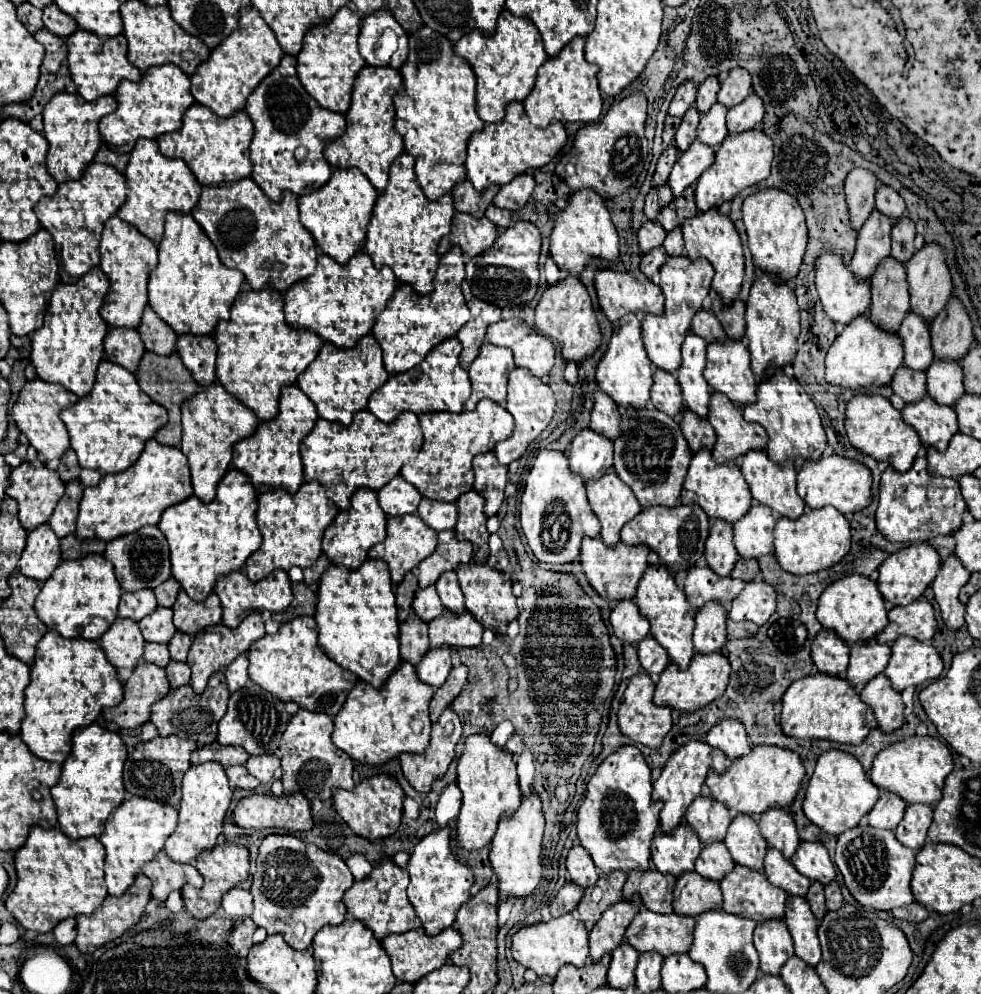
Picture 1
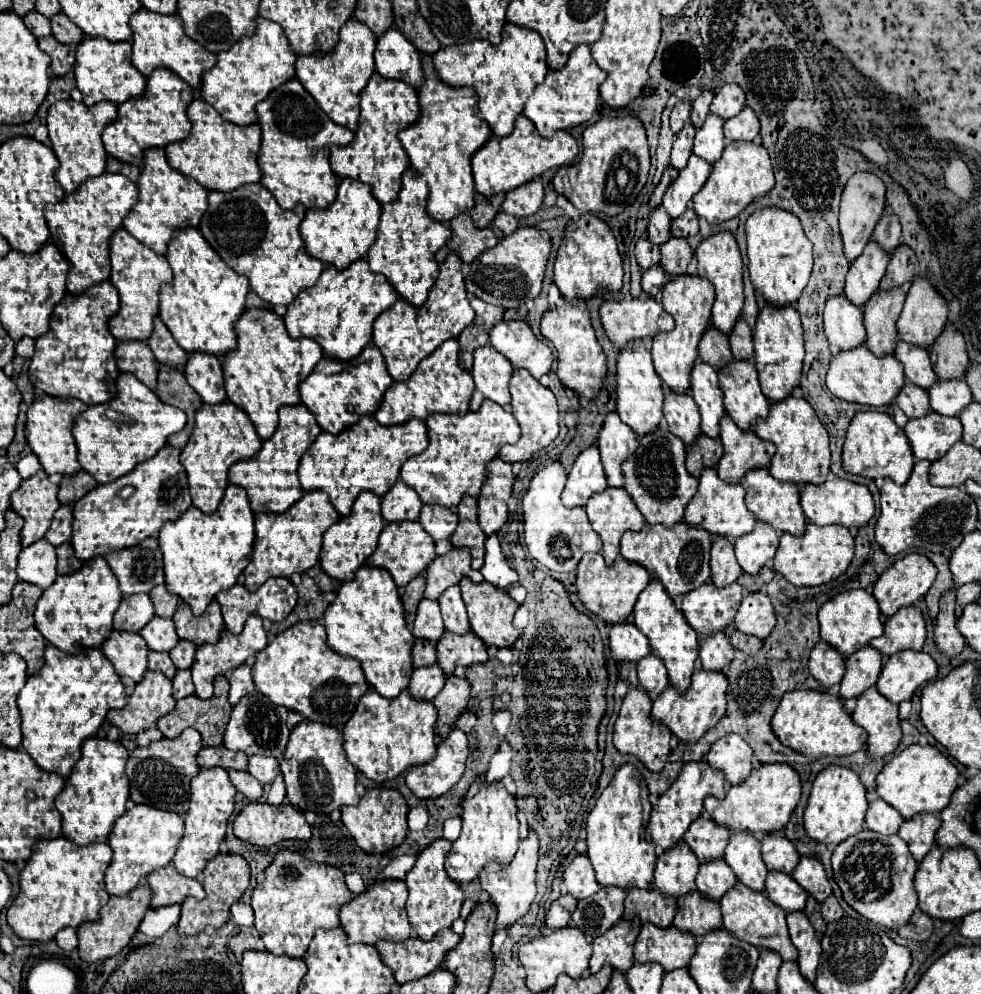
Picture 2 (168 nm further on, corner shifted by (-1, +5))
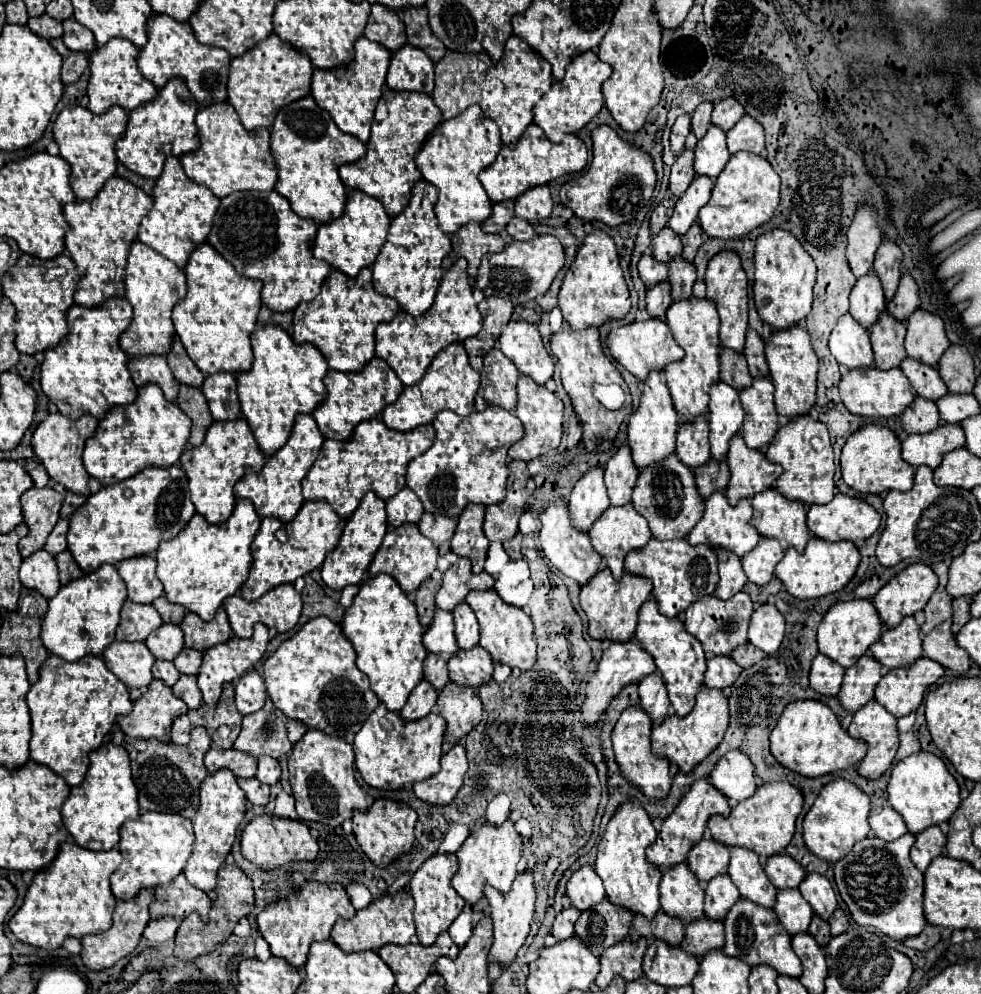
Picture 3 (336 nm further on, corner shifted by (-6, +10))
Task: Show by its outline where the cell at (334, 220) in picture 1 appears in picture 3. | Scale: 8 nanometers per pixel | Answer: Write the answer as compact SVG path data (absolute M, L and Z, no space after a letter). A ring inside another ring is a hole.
M349 190L343 216L333 222L319 224L315 244L313 244L313 256L317 260L329 262L335 270L355 278L363 266L371 266L375 262L375 256L387 238L389 224L391 218L387 216L383 204L377 198L367 196L361 190Z

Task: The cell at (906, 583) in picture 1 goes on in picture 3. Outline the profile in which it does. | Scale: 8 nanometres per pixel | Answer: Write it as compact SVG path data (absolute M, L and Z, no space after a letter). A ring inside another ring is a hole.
M923 562L909 564L877 596L873 604L887 628L897 626L905 616L923 610L937 588L937 574Z

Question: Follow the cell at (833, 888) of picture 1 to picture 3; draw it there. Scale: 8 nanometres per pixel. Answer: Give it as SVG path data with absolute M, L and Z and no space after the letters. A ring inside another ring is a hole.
M837 908L837 912L829 918L829 924L831 924L831 934L837 936L837 934L843 934L847 928L849 928L849 922L847 922L847 916L841 908Z

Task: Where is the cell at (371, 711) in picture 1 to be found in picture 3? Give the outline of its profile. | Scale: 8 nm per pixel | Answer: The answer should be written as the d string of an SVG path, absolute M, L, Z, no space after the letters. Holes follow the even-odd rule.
M379 704L363 728L355 734L355 766L363 780L381 790L397 790L411 786L417 780L427 780L439 772L439 760L443 756L443 732L445 720L439 714L429 714L421 720L401 720L399 712L389 712Z

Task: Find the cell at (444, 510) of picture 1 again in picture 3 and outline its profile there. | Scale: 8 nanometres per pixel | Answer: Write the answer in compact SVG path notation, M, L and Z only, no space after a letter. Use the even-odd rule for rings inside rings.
M425 512L421 516L417 526L419 526L421 534L425 534L437 546L441 546L443 542L449 542L453 538L455 528L457 528L457 518L451 518L451 516L433 516L433 514Z

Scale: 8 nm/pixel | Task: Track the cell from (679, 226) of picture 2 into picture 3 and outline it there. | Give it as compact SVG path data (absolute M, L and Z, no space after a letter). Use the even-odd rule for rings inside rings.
M693 224L693 228L689 228L689 232L685 236L681 236L681 242L683 242L683 254L681 256L691 262L695 258L697 248L703 244L701 226L699 224Z

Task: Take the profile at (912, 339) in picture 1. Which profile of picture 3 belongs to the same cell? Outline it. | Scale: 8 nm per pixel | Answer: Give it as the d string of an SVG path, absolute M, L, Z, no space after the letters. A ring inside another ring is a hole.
M905 358L901 362L901 370L909 378L915 394L929 400L939 400L941 396L947 394L947 386L943 384L937 368L929 368L929 364L921 364L921 360Z

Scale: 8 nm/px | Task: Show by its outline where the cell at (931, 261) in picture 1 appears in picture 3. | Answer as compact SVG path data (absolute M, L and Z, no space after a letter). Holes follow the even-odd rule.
M917 310L907 320L907 336L905 350L907 356L921 360L929 366L937 366L941 354L949 348L949 340L945 336L943 320L927 310Z

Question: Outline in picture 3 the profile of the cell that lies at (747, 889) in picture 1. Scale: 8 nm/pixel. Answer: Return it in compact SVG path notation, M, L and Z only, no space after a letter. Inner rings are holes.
M739 898L737 904L725 916L723 924L725 924L725 938L727 938L723 948L729 956L741 958L749 966L769 964L779 974L801 976L801 960L793 952L789 932L785 932L785 928L781 928L781 924L777 920L777 914L771 908L767 910L767 908L761 908L759 904L753 904L749 900Z

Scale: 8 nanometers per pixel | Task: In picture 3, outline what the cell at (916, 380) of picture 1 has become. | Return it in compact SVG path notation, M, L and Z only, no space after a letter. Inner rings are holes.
M915 396L913 404L909 404L909 408L901 414L901 422L907 432L921 434L921 432L929 432L937 428L941 418L939 418L939 410L933 404L933 400L921 400L919 396Z

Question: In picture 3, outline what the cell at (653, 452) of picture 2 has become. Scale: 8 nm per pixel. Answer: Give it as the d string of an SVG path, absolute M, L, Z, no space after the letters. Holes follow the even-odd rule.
M669 454L661 464L649 464L649 468L639 470L637 484L633 488L633 506L635 510L649 522L651 534L659 540L683 538L703 516L703 500L695 486L693 470L681 460L677 454Z

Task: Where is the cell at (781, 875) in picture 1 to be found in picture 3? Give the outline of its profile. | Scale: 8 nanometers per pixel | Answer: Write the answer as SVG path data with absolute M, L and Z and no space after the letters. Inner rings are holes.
M797 888L779 890L773 910L791 936L805 932L813 916L813 908L809 908L809 902L799 894Z

